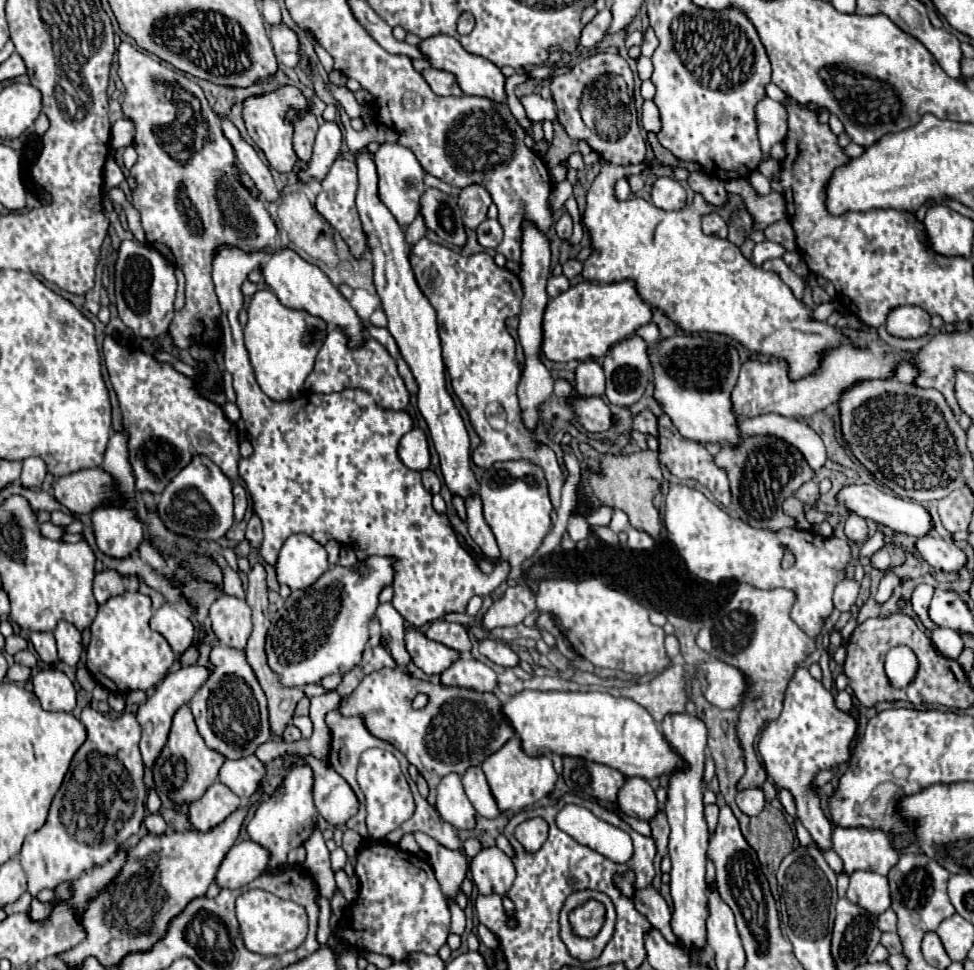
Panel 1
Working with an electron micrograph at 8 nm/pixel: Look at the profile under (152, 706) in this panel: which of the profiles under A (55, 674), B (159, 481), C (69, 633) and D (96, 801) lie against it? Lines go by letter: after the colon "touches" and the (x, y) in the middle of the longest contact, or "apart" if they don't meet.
A: apart
B: apart
C: apart
D: touches (140, 738)

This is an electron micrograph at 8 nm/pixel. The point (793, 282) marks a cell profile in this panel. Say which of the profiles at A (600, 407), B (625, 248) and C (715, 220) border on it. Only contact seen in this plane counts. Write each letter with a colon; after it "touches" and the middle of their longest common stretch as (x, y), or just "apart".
A: apart
B: touches (782, 281)
C: apart

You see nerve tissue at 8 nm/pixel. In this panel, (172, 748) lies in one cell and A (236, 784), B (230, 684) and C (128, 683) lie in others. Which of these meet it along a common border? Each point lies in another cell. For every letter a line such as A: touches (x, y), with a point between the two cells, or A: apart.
A: touches (219, 770)
B: touches (203, 737)
C: apart

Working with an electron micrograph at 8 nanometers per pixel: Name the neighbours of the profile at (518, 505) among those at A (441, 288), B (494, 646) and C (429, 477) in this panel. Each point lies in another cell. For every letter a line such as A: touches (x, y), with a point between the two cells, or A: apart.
A: touches (534, 465)
B: apart
C: apart

